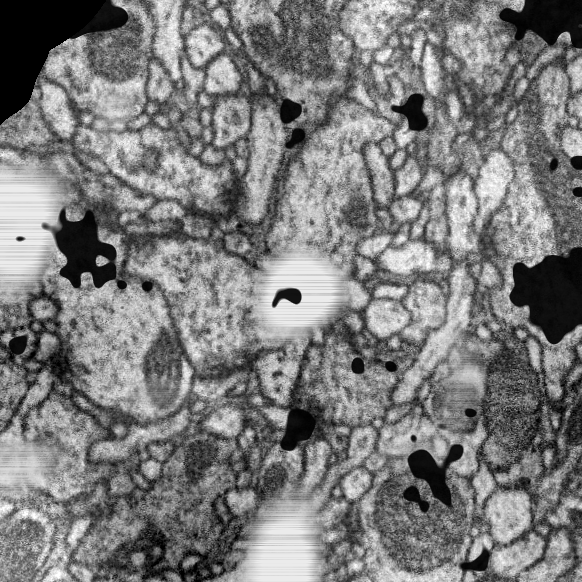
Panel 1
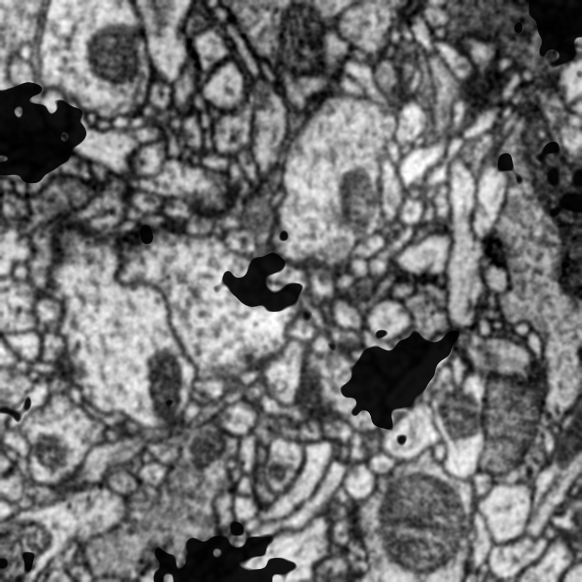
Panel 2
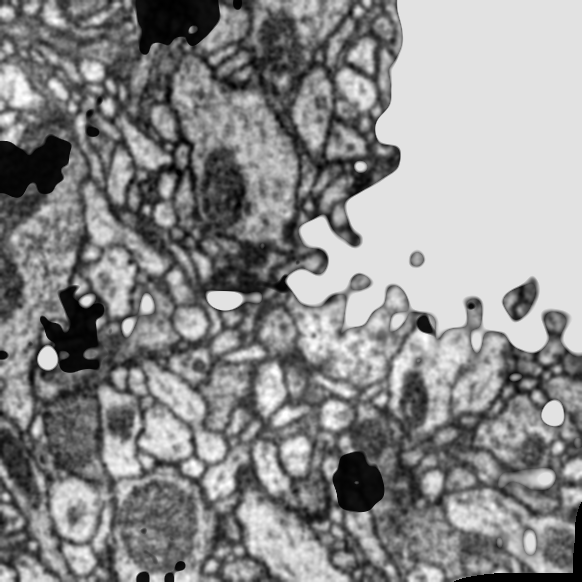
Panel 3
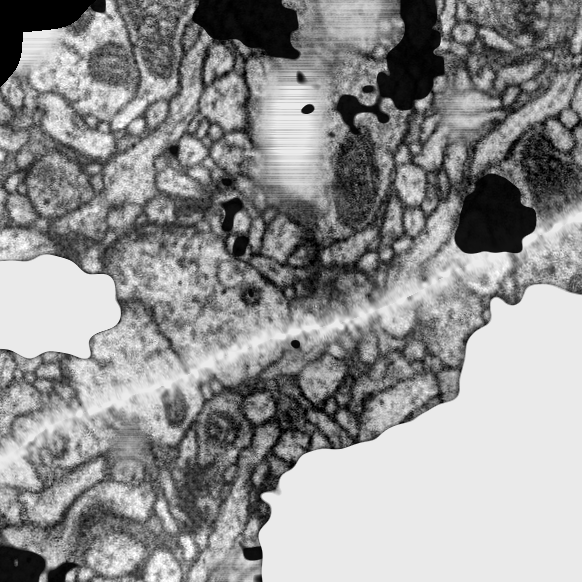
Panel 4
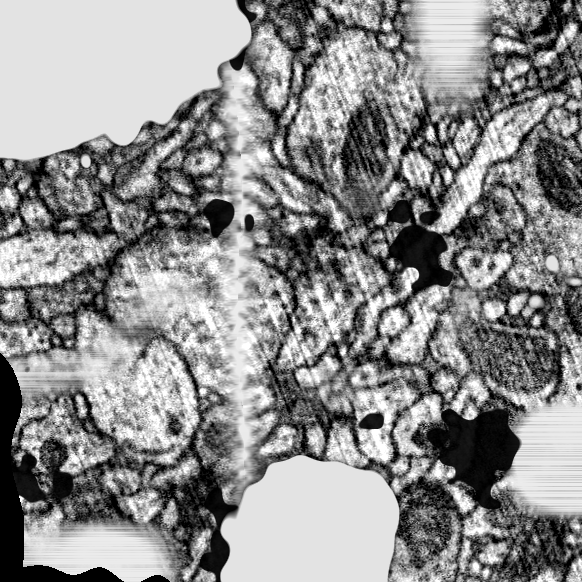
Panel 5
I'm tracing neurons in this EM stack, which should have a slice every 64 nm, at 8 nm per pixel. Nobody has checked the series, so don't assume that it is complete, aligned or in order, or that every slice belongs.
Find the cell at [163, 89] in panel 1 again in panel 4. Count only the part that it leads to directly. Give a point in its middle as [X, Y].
[157, 115]

